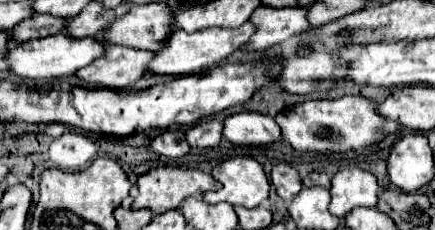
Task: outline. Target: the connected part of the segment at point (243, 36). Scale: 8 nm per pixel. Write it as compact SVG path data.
M251 21L243 23L239 29L211 27L211 29L195 31L195 33L175 31L175 33L171 33L171 37L167 39L167 45L165 45L159 53L155 53L155 59L151 61L149 71L159 73L159 75L173 75L173 77L181 77L181 75L197 73L197 69L205 69L205 67L219 65L219 63L221 63L221 61L225 61L225 59L227 59L233 51L243 49L255 31L257 31L257 27L255 27Z

